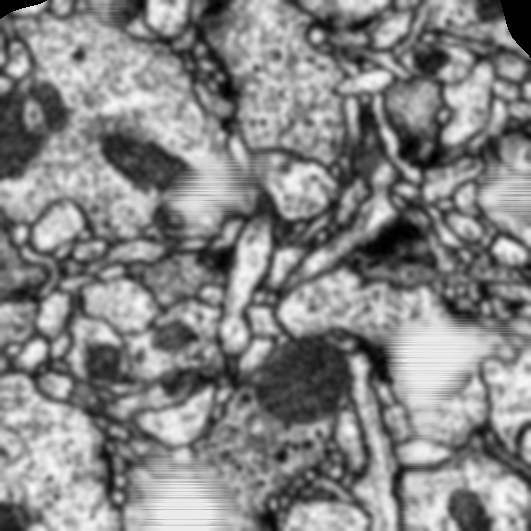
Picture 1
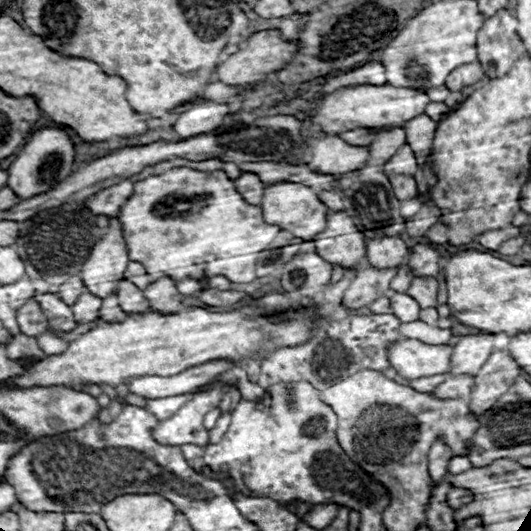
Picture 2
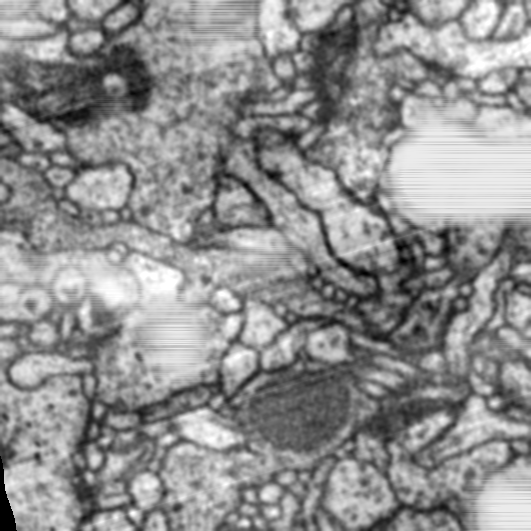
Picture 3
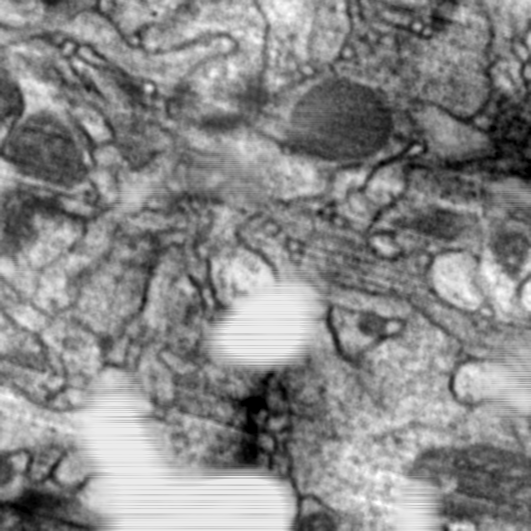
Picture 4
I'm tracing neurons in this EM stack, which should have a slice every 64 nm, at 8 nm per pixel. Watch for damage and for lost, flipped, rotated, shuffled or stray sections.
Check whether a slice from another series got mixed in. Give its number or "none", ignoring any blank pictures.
2

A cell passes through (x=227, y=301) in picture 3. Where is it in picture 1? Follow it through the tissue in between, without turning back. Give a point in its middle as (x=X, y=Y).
(x=208, y=293)

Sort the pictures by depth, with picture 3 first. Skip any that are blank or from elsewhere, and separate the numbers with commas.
3, 4, 1

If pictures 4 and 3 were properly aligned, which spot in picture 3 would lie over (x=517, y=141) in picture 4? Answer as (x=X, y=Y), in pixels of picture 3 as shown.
(x=121, y=429)

